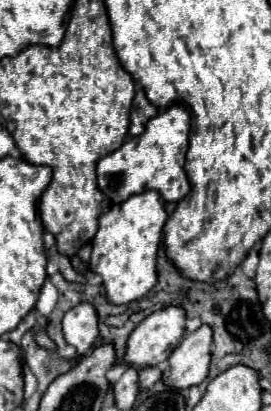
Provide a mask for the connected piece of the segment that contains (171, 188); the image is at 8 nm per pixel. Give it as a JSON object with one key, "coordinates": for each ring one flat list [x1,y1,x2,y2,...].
{"coordinates":[[168,106,148,120,140,136,130,136,118,150,106,154,98,162,98,186,114,202,120,204,132,194,144,190,160,192,162,200,178,202,190,192,190,180,184,172,184,156,188,150,190,112,180,106]]}

